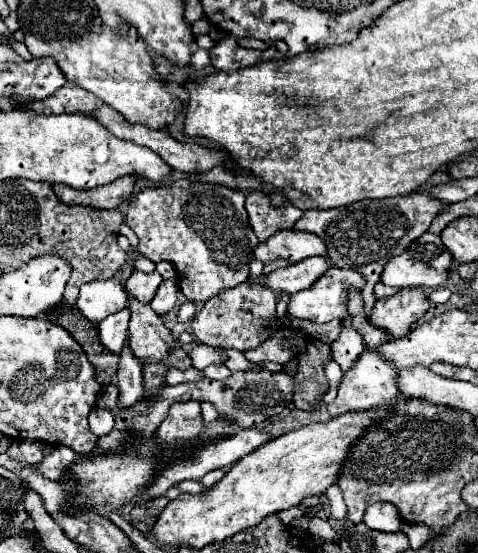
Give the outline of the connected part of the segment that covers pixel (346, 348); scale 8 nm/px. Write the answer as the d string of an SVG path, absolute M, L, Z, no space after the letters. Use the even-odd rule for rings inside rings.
M346 317L342 321L342 331L330 347L332 347L332 359L346 373L352 367L352 361L356 361L356 357L360 357L360 353L366 349L362 343L362 335L352 327L352 317Z

